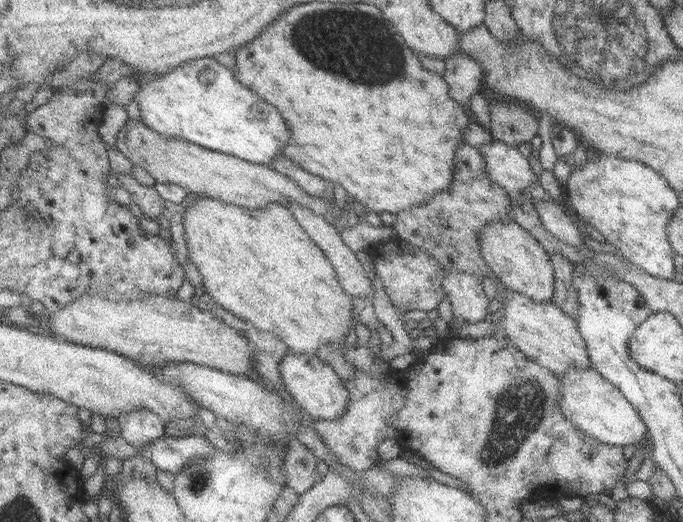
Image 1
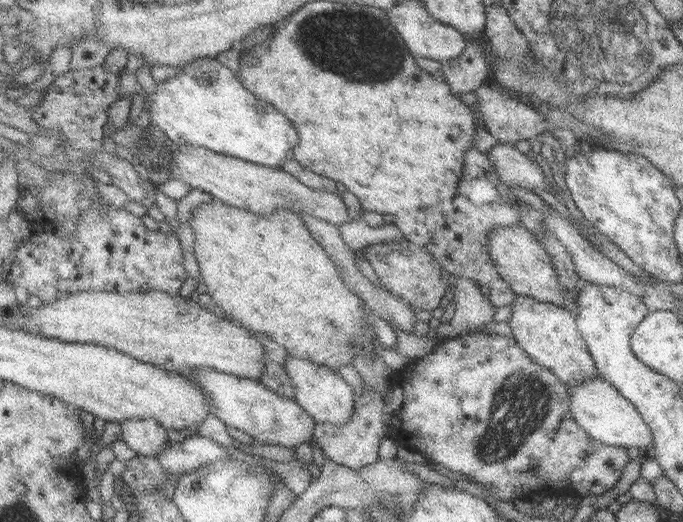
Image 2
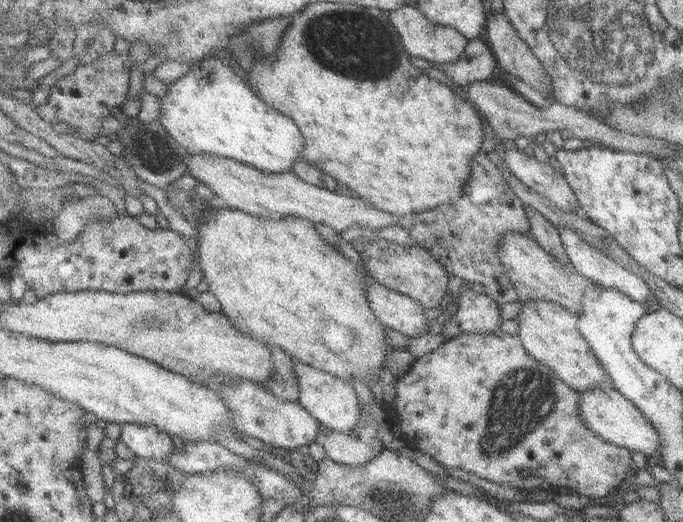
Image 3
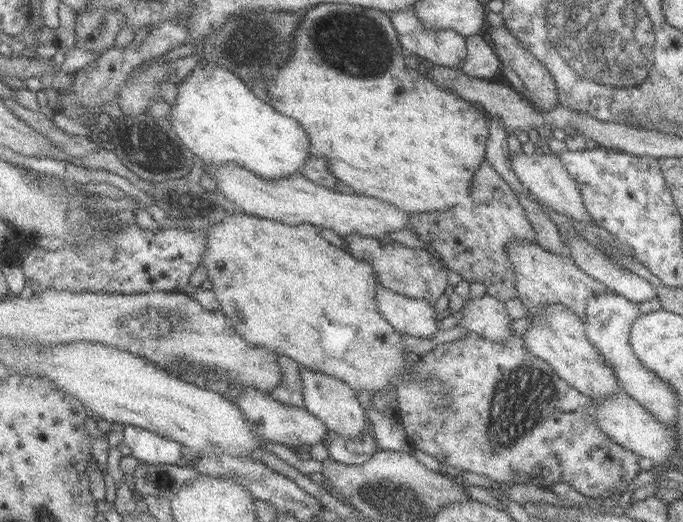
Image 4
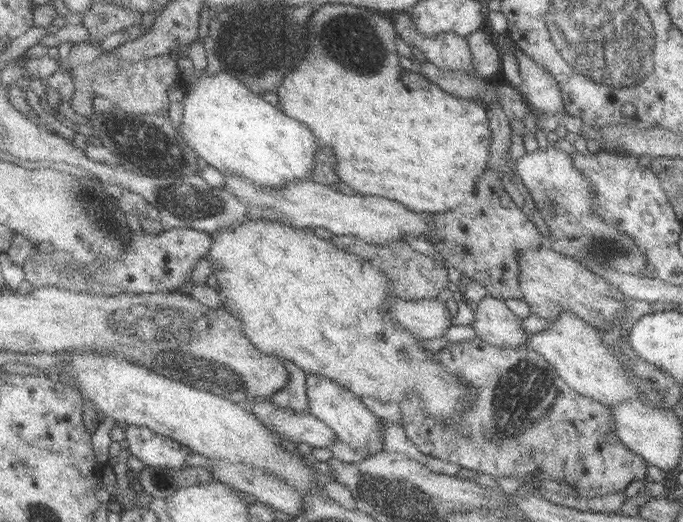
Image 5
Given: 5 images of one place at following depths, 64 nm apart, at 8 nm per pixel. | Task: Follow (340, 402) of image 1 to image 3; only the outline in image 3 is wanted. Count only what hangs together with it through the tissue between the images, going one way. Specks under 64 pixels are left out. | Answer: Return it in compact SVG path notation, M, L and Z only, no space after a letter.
M296 359L294 370L298 373L301 384L301 398L299 400L318 420L324 425L342 432L355 429L363 415L364 408L361 404L359 392L353 382L344 380L334 373L325 371L320 367L310 366L302 360Z

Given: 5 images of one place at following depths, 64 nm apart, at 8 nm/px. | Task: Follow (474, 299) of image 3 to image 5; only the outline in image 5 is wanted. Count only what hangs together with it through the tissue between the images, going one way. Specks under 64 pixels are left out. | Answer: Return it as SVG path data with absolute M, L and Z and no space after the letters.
M489 294L477 304L470 304L475 311L472 326L478 336L496 346L518 348L526 346L530 333L522 329L522 320L508 309L505 300Z

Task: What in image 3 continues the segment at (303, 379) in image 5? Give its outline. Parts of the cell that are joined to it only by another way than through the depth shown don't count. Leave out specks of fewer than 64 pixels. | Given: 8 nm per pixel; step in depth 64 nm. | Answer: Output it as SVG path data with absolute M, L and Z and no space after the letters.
M276 344L270 345L274 352L275 379L269 380L269 389L276 396L285 398L289 401L298 401L301 398L301 384L298 373L294 370L296 359L288 352L282 350Z

